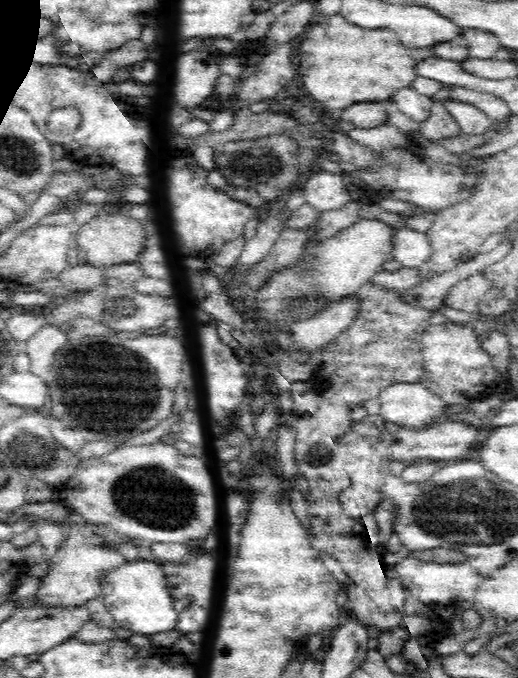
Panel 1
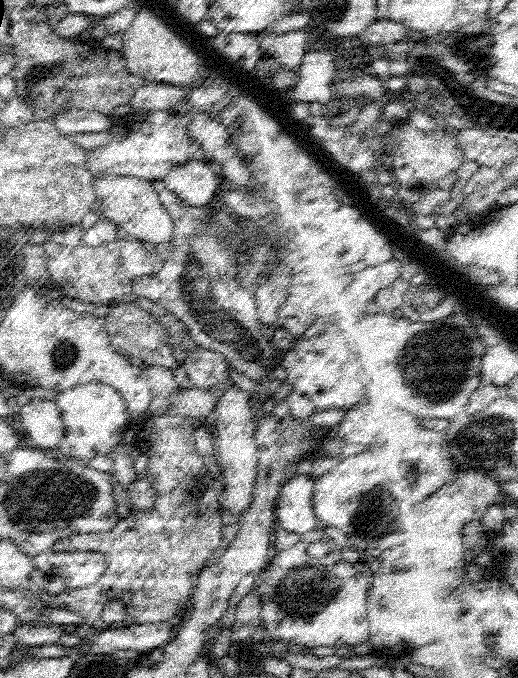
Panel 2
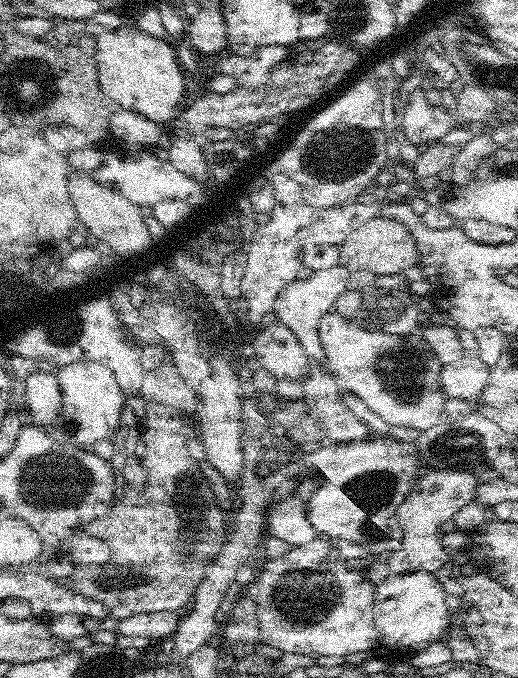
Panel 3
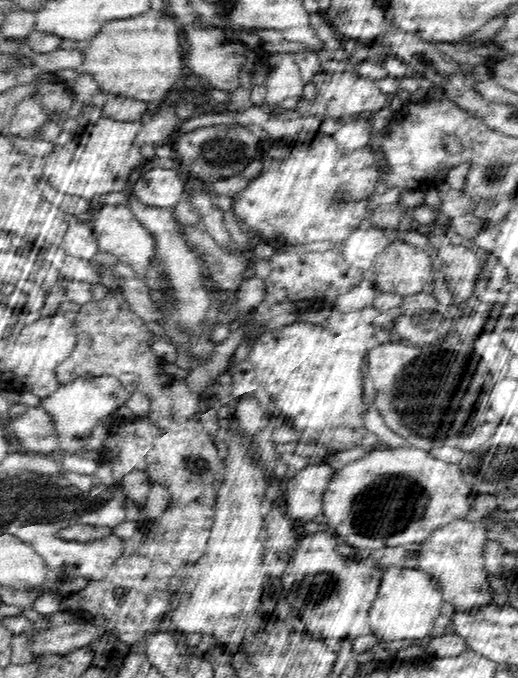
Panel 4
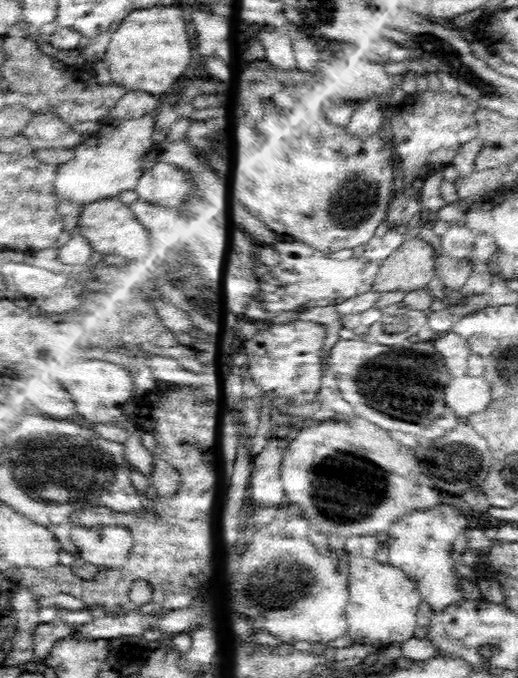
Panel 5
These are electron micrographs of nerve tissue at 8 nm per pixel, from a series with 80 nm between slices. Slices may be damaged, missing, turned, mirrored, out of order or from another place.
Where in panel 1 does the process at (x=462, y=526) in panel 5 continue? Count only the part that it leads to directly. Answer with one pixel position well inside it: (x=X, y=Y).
(x=73, y=576)

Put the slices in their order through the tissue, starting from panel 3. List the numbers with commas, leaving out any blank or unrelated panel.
3, 2, 5, 4, 1

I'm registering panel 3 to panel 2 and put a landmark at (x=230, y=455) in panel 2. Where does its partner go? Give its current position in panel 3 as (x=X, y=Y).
(x=218, y=454)

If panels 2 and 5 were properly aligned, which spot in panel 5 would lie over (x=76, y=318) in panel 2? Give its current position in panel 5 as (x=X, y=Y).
(x=50, y=323)

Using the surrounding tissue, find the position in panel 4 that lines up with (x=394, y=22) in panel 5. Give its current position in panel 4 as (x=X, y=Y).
(x=394, y=41)

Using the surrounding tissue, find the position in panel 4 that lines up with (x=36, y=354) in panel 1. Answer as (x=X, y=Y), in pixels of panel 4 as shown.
(x=504, y=361)

